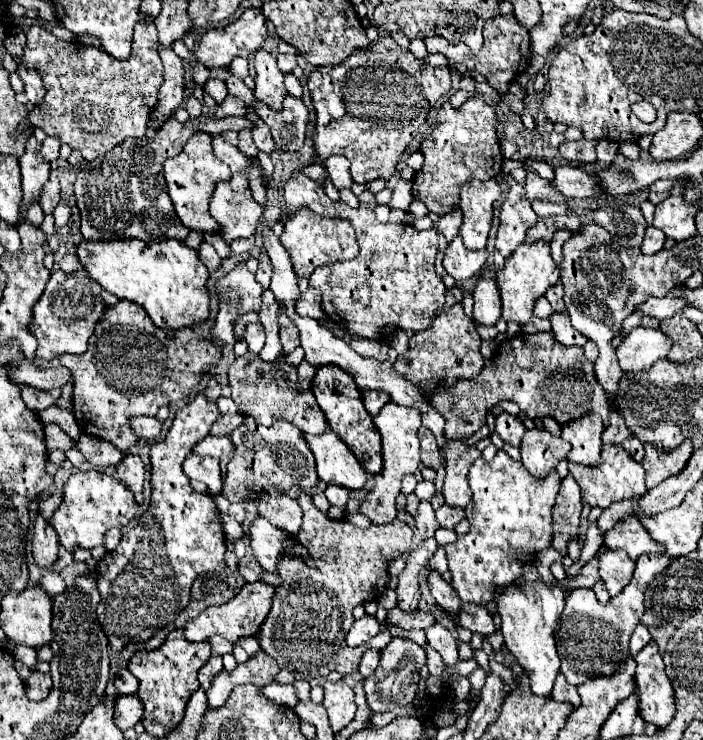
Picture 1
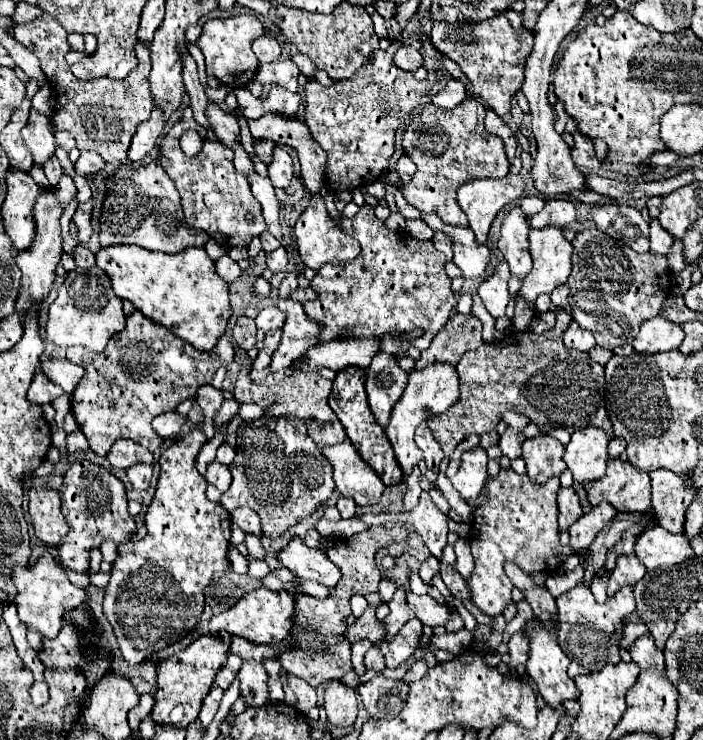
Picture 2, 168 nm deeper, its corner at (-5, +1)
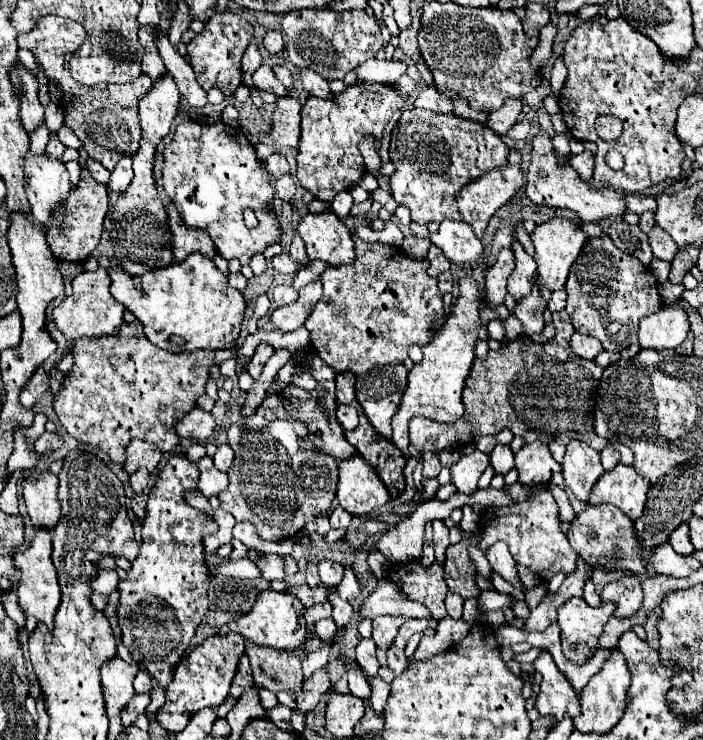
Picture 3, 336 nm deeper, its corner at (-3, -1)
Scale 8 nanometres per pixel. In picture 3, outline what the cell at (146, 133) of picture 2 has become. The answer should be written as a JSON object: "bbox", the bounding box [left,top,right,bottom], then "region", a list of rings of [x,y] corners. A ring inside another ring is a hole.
{"bbox":[107,157,133,191],"region":[[[123,157],[117,163],[117,167],[113,169],[107,187],[111,191],[125,191],[129,187],[129,183],[131,183],[131,177],[133,177],[133,173],[131,173],[131,157]]]}

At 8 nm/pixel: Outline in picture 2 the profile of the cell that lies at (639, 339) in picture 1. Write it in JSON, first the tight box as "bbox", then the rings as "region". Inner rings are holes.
{"bbox":[633,315,685,355],"region":[[[657,315],[657,317],[641,323],[641,331],[633,341],[633,349],[637,353],[647,353],[647,355],[671,351],[681,345],[683,335],[685,333],[677,323],[667,321]]]}

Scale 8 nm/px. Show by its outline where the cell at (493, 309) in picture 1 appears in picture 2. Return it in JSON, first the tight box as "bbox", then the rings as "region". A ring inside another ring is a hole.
{"bbox":[479,263,509,319],"region":[[[501,263],[493,277],[489,277],[487,281],[483,281],[479,285],[479,297],[485,305],[485,309],[497,319],[505,315],[505,307],[509,303],[509,291],[507,291],[507,281],[509,281],[509,267],[507,263]]]}

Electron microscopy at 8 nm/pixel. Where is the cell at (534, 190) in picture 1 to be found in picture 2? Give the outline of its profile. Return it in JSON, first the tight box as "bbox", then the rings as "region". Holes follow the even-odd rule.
{"bbox":[521,195,545,217],"region":[[[525,195],[523,199],[521,199],[521,209],[525,211],[525,215],[527,217],[531,217],[531,215],[535,215],[535,213],[539,213],[543,207],[545,207],[545,199],[543,197],[537,197],[537,195]]]}

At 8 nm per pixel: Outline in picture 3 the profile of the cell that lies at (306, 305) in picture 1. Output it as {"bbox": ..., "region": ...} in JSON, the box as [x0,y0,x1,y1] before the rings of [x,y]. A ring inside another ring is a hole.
{"bbox":[273,287,299,305],"region":[[[275,287],[273,289],[273,299],[277,305],[287,305],[287,303],[293,303],[295,299],[299,297],[299,293],[293,289],[293,287]]]}

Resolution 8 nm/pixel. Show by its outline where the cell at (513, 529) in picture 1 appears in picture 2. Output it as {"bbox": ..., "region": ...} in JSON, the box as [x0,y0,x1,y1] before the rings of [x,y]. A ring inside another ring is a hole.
{"bbox":[467,469,573,617],"region":[[[501,469],[497,477],[485,481],[485,503],[473,511],[473,531],[469,537],[471,553],[475,559],[473,575],[467,579],[471,601],[489,617],[497,617],[505,611],[511,599],[511,581],[505,575],[505,563],[511,561],[523,571],[555,571],[573,549],[559,543],[557,531],[557,489],[559,477],[539,485],[527,475],[519,475],[513,469]]]}

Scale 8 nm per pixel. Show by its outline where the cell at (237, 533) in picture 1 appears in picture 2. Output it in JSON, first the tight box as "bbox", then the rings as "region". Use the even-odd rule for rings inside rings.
{"bbox":[245,535,263,559],"region":[[[245,535],[245,545],[249,549],[249,557],[261,557],[263,559],[263,547],[261,541],[257,539],[257,535]]]}

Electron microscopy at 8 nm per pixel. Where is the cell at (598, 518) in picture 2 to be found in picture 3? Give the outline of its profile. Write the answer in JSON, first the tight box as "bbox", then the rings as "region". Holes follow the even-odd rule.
{"bbox":[567,505,647,575],"region":[[[587,505],[587,509],[577,513],[571,521],[567,537],[575,551],[585,559],[585,563],[599,571],[625,571],[637,575],[647,573],[647,565],[643,563],[639,549],[639,537],[635,537],[635,525],[625,513],[621,513],[613,505]]]}

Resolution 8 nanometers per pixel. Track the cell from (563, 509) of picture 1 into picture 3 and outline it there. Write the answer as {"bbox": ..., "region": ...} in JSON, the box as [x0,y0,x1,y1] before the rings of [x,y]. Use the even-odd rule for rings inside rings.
{"bbox":[549,483,575,523],"region":[[[553,483],[549,485],[549,491],[553,493],[553,497],[555,497],[557,505],[559,505],[559,519],[561,519],[561,521],[571,523],[571,521],[573,521],[573,517],[575,517],[575,513],[573,513],[573,507],[571,507],[571,503],[569,503],[569,499],[567,499],[565,491],[563,491],[561,487],[553,485]]]}

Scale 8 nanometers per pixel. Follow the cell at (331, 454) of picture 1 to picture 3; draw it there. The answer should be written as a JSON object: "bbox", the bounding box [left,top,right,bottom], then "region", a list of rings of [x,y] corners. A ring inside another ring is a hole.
{"bbox":[337,455,391,517],"region":[[[357,455],[339,463],[337,499],[339,505],[347,509],[347,513],[361,517],[381,509],[391,499],[391,495],[375,469],[371,469],[371,465],[367,465],[367,461]]]}

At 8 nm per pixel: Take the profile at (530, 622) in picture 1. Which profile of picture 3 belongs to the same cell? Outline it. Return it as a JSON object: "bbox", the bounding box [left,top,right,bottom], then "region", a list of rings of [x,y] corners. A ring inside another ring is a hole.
{"bbox":[533,651,579,723],"region":[[[543,651],[533,665],[535,671],[543,675],[543,683],[535,699],[535,709],[545,717],[555,717],[553,723],[559,723],[565,715],[579,715],[579,697],[571,689],[571,683],[557,669],[553,657]]]}

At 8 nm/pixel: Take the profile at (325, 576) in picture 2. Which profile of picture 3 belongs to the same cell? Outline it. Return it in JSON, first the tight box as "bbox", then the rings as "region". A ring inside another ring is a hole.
{"bbox":[319,561,343,587],"region":[[[321,561],[319,563],[319,575],[321,575],[321,583],[325,587],[331,587],[331,585],[339,585],[341,579],[343,579],[343,565],[337,563],[337,561]]]}

